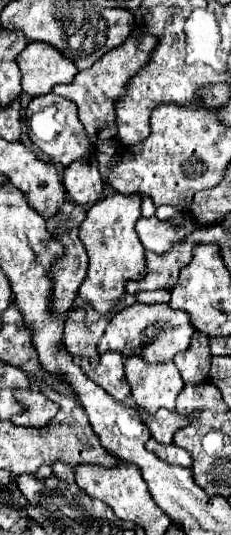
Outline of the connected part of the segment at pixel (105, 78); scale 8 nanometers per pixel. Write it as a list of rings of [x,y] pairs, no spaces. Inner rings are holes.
[[[148,32],[138,34],[138,36],[130,34],[130,40],[126,40],[126,44],[120,44],[118,48],[112,48],[92,68],[78,72],[78,76],[74,78],[72,84],[66,84],[66,86],[58,84],[58,86],[52,88],[54,94],[76,102],[78,112],[80,112],[80,122],[84,124],[84,128],[88,132],[88,138],[94,146],[98,146],[106,140],[114,140],[114,136],[118,134],[114,106],[126,94],[128,82],[140,72],[140,68],[144,68],[150,62],[150,56],[152,56],[156,44],[158,44],[158,40]]]

